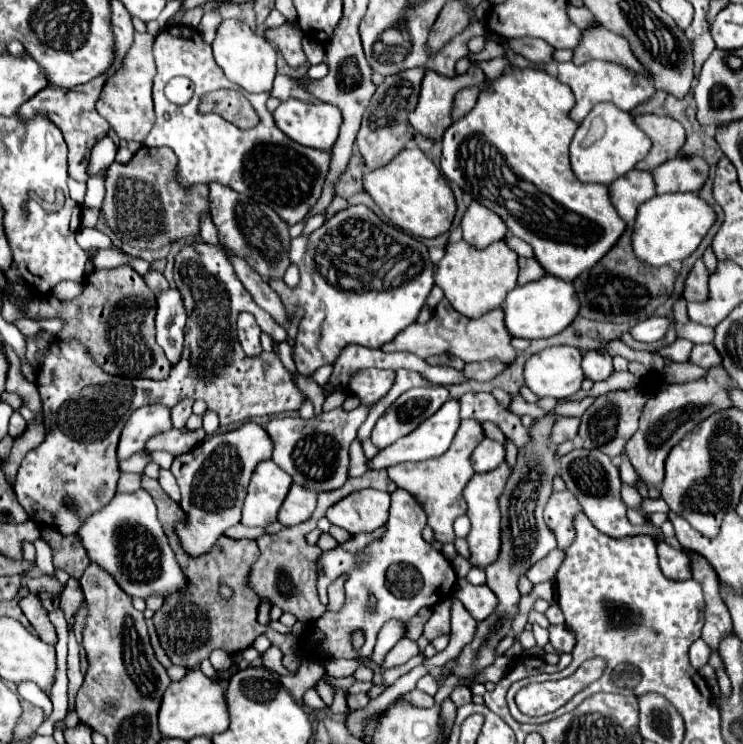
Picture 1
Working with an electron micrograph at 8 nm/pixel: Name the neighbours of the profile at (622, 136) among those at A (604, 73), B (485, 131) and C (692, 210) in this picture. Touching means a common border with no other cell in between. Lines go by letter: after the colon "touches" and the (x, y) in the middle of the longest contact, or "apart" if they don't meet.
A: touches (603, 102)
B: touches (570, 164)
C: apart

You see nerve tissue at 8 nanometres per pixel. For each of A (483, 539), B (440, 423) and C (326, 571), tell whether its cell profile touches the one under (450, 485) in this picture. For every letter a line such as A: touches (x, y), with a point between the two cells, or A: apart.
A: touches (463, 494)
B: touches (430, 457)
C: touches (418, 502)

